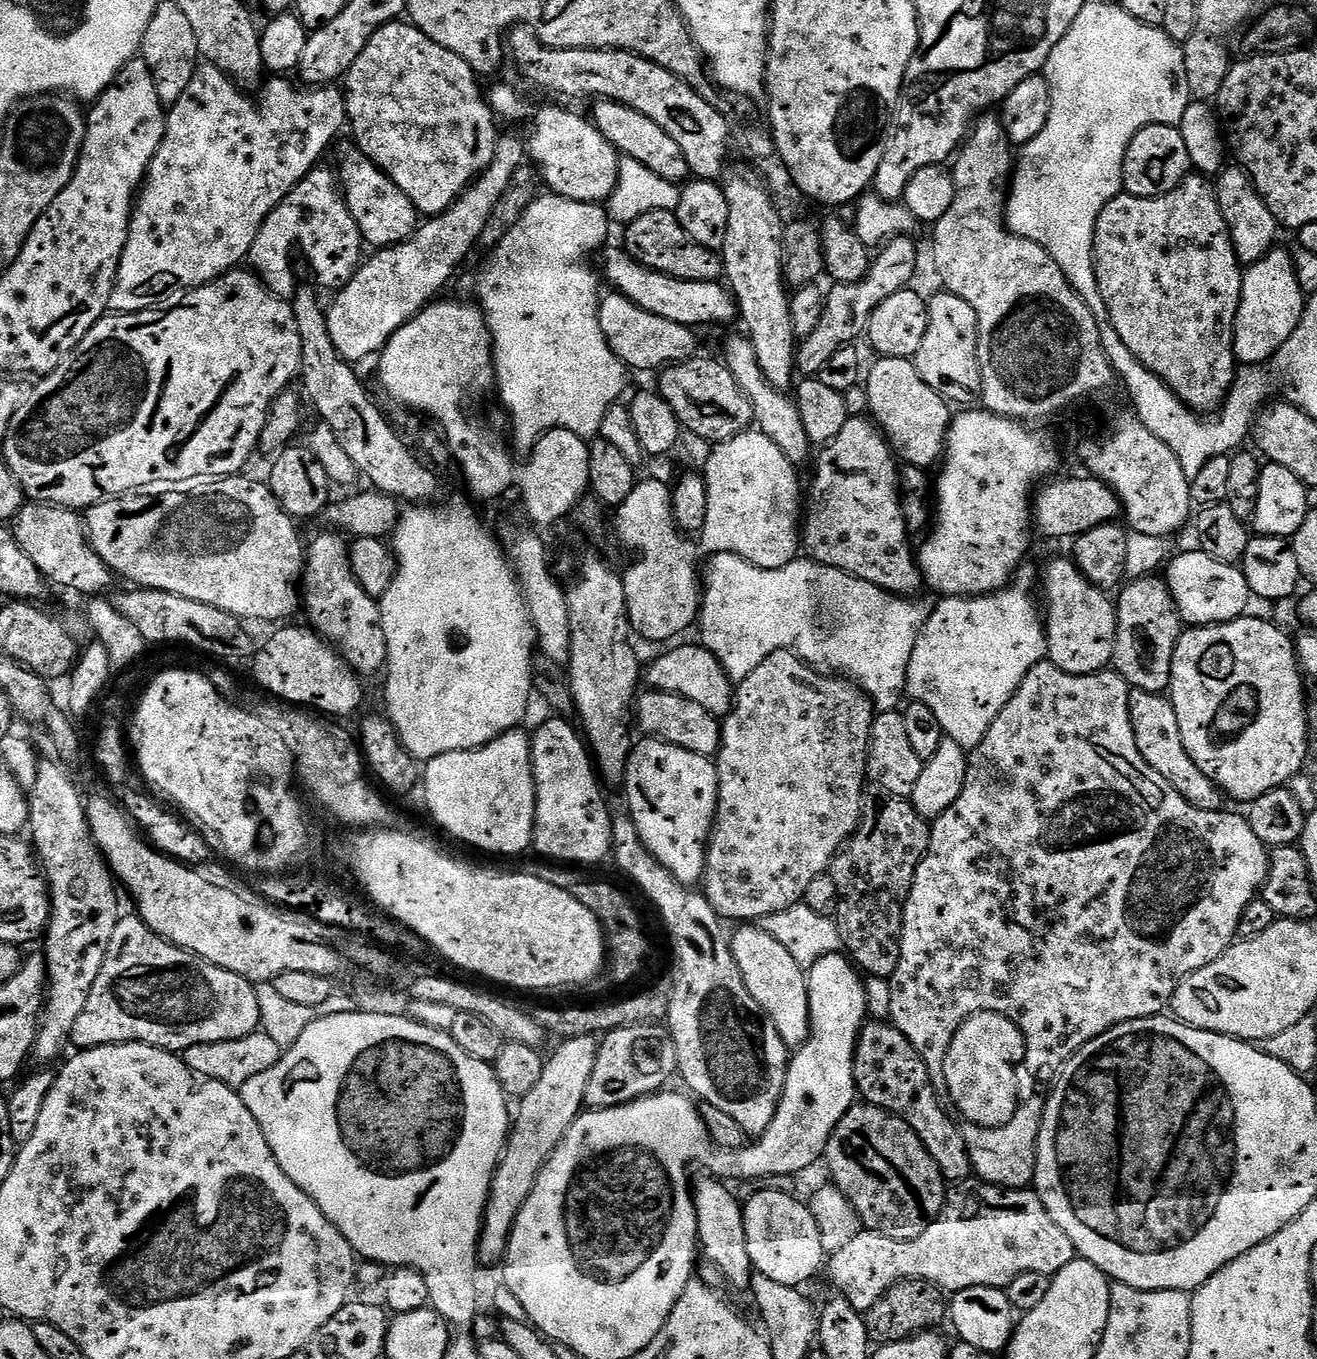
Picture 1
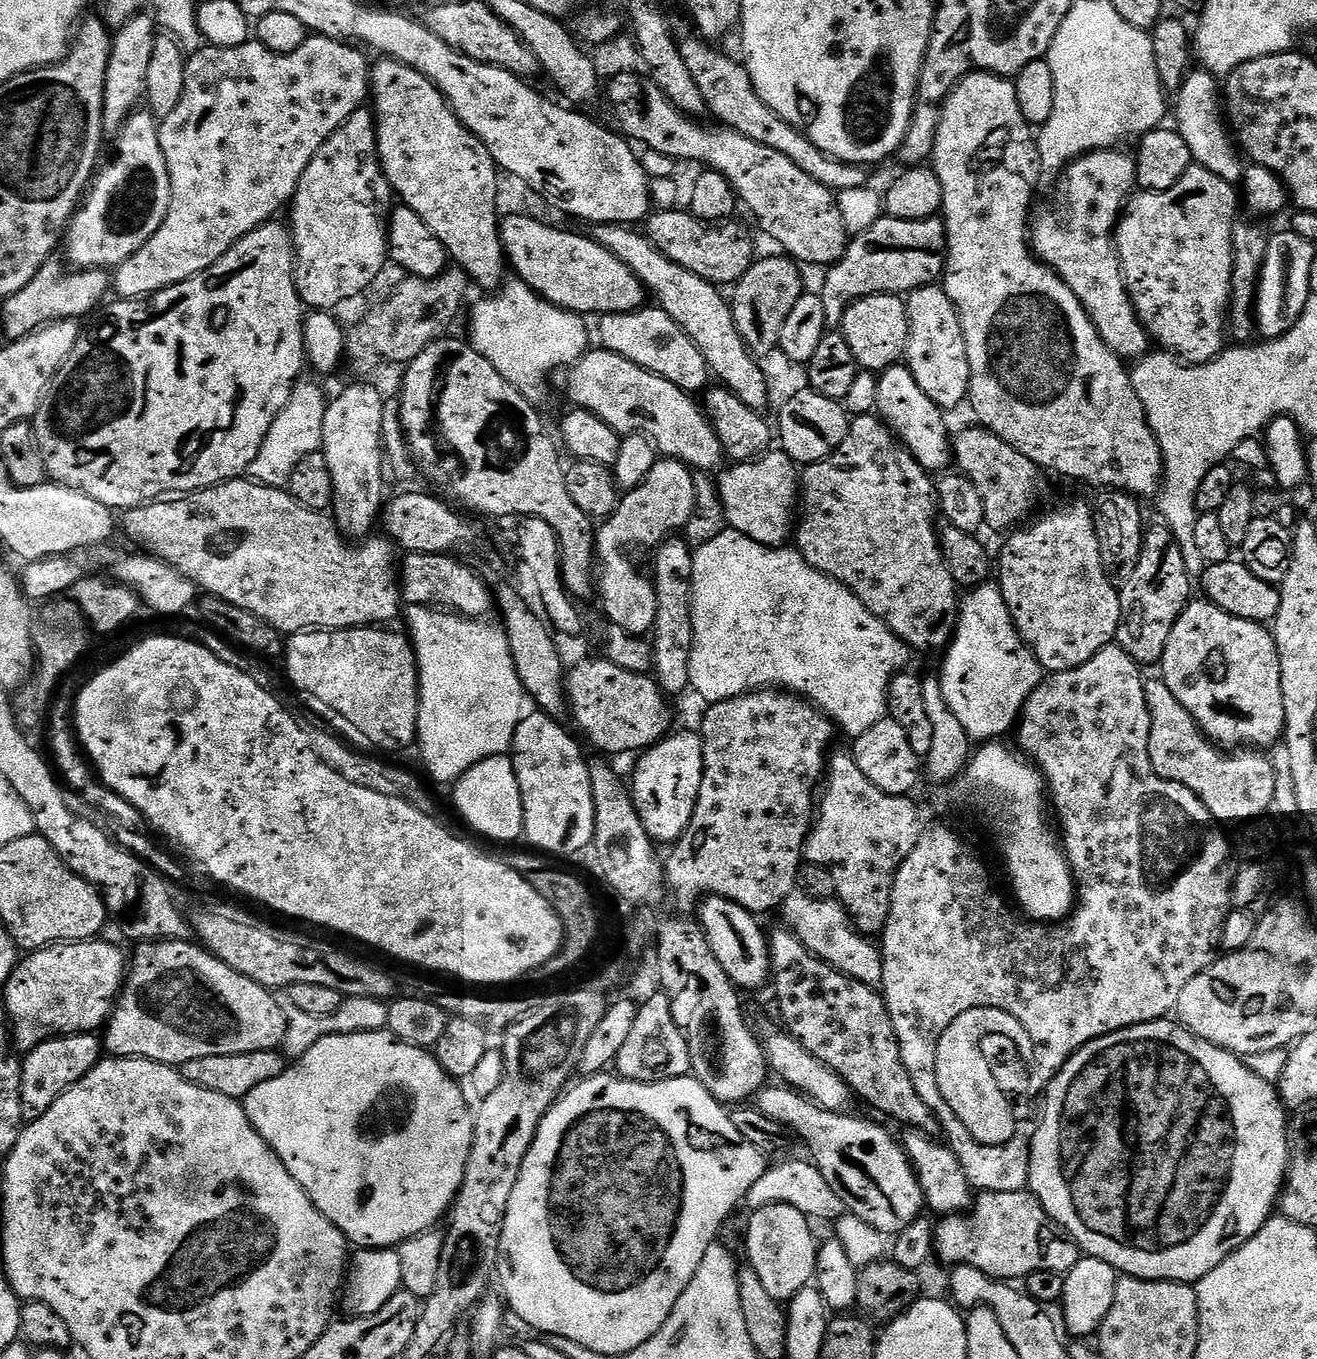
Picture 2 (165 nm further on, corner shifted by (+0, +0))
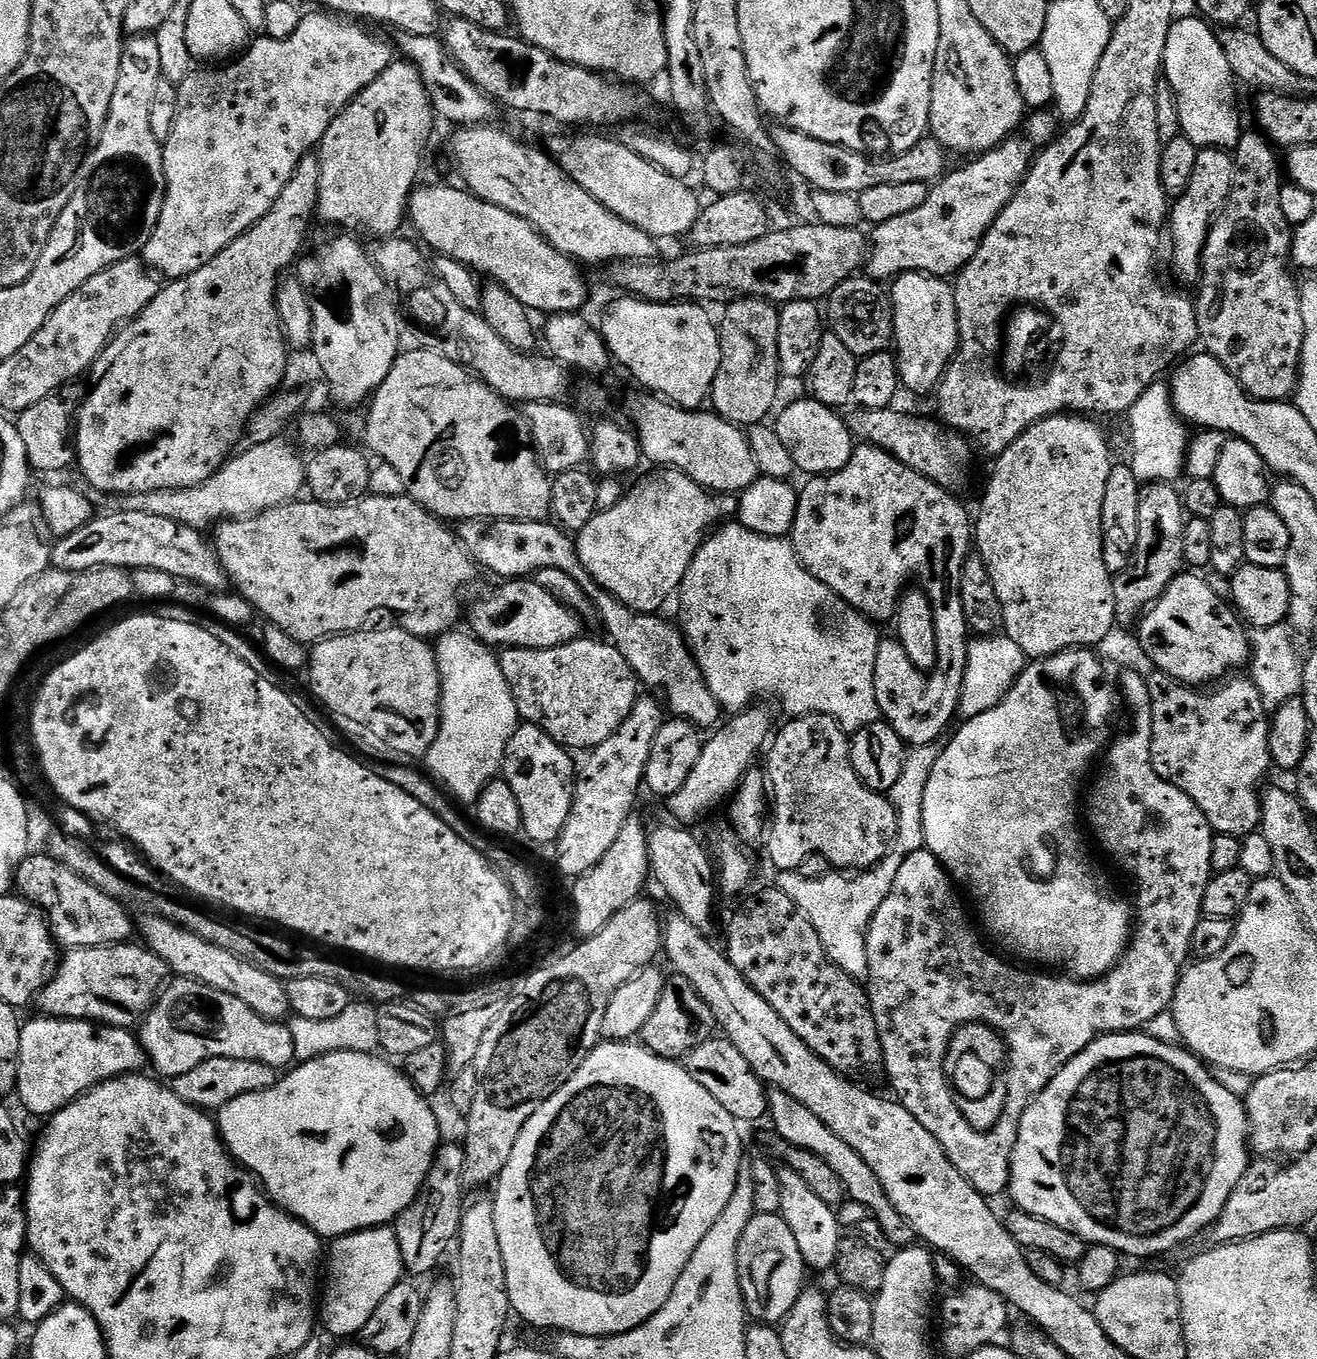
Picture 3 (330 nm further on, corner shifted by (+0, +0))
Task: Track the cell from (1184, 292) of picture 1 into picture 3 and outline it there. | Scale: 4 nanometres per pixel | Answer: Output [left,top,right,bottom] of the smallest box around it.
[1166,148,1234,285]

